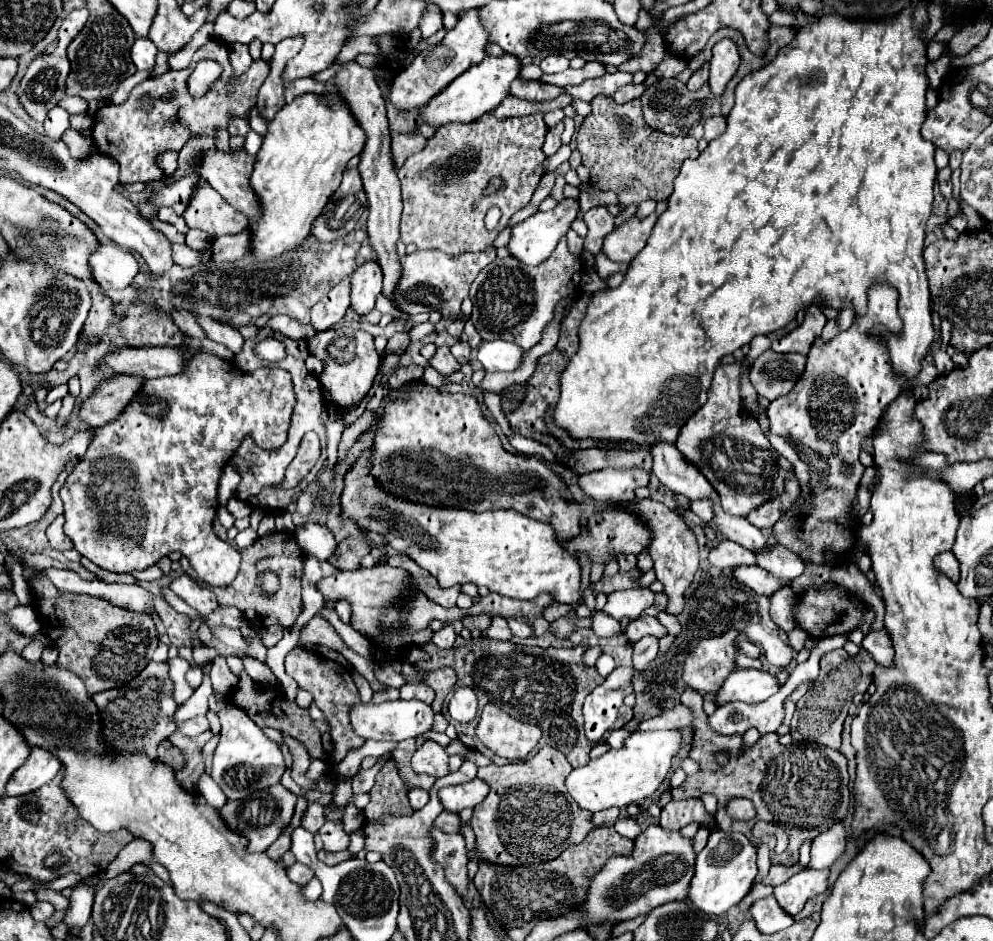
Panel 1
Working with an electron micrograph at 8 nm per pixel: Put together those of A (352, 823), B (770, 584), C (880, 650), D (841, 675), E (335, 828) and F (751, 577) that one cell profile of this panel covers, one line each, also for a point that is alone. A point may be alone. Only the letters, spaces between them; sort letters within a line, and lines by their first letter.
A
B F
C
D
E

